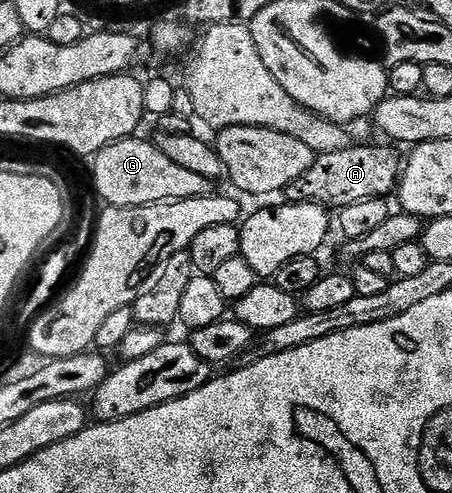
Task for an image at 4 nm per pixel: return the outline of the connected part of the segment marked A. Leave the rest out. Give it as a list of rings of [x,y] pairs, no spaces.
[[[352,143],[342,151],[319,154],[310,171],[306,171],[302,179],[287,186],[284,192],[285,200],[289,204],[300,200],[313,201],[315,205],[323,205],[339,211],[350,203],[358,203],[362,199],[387,198],[400,180],[402,157],[399,157],[394,150],[387,149],[392,147],[384,145]]]

